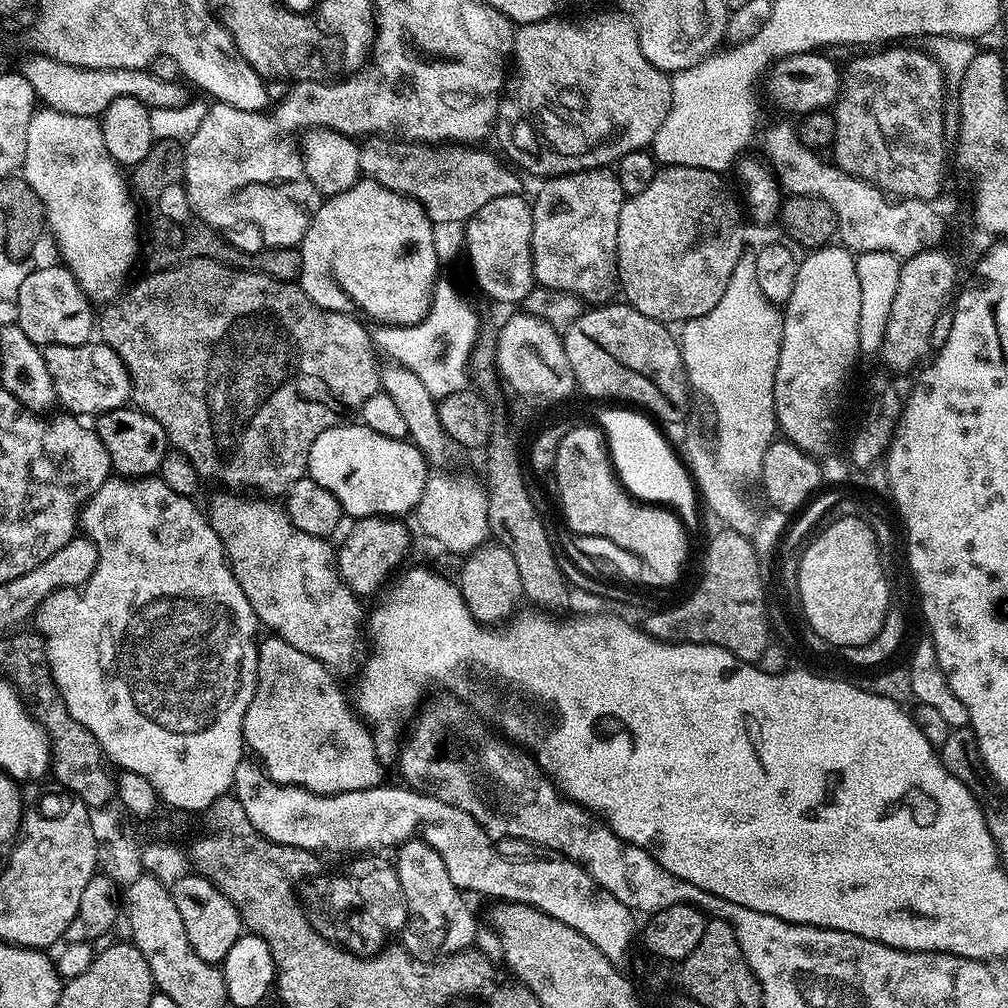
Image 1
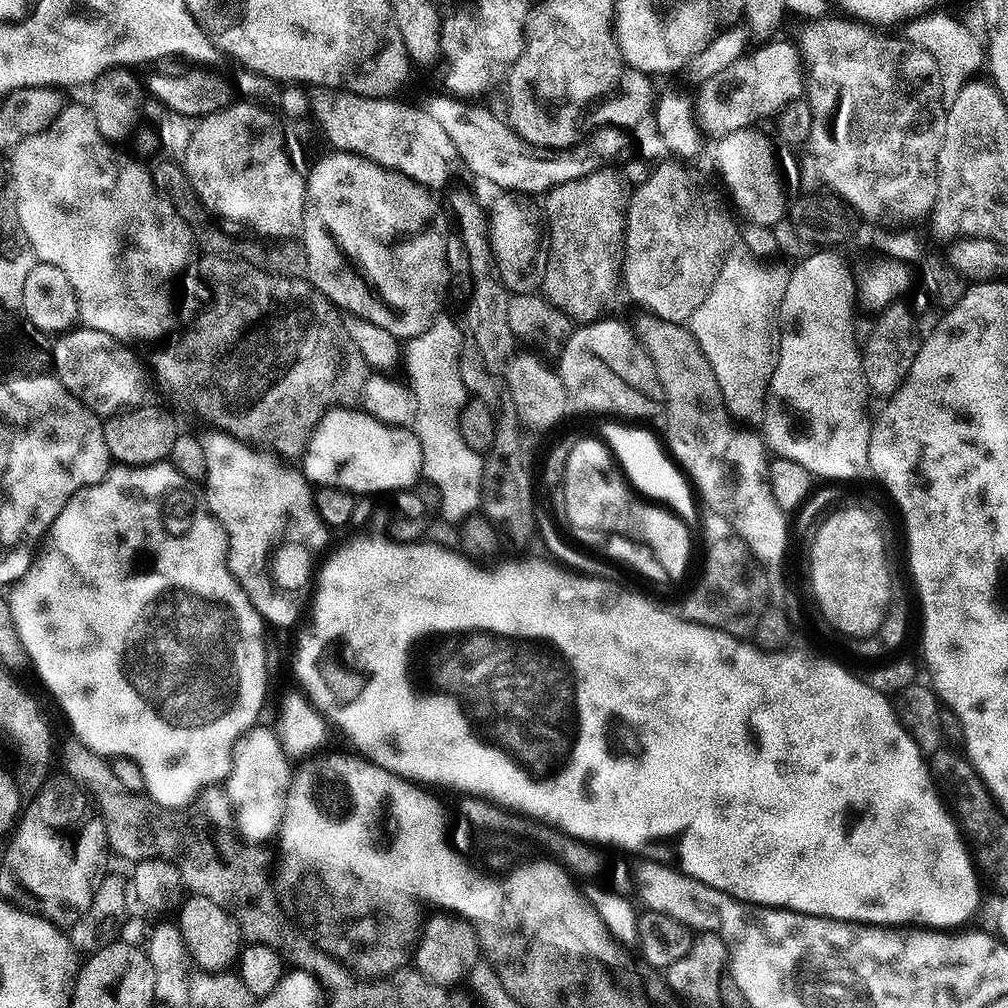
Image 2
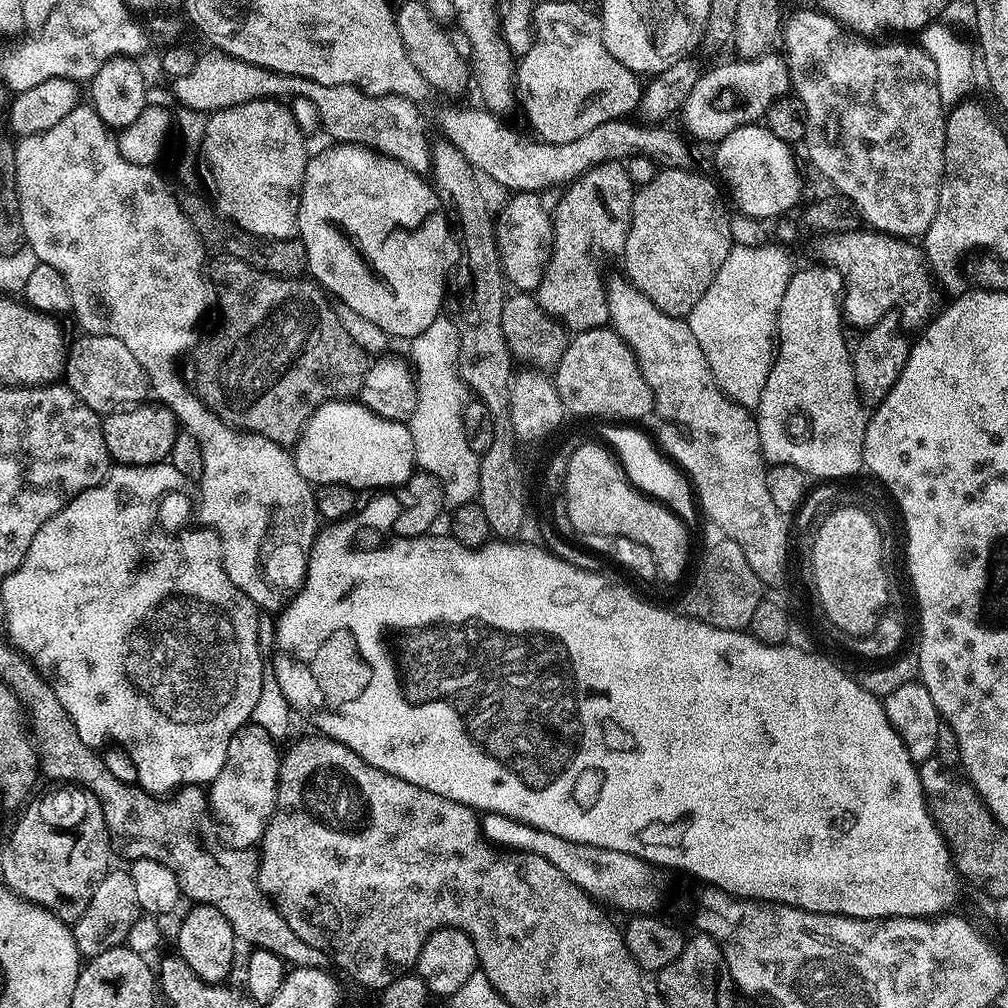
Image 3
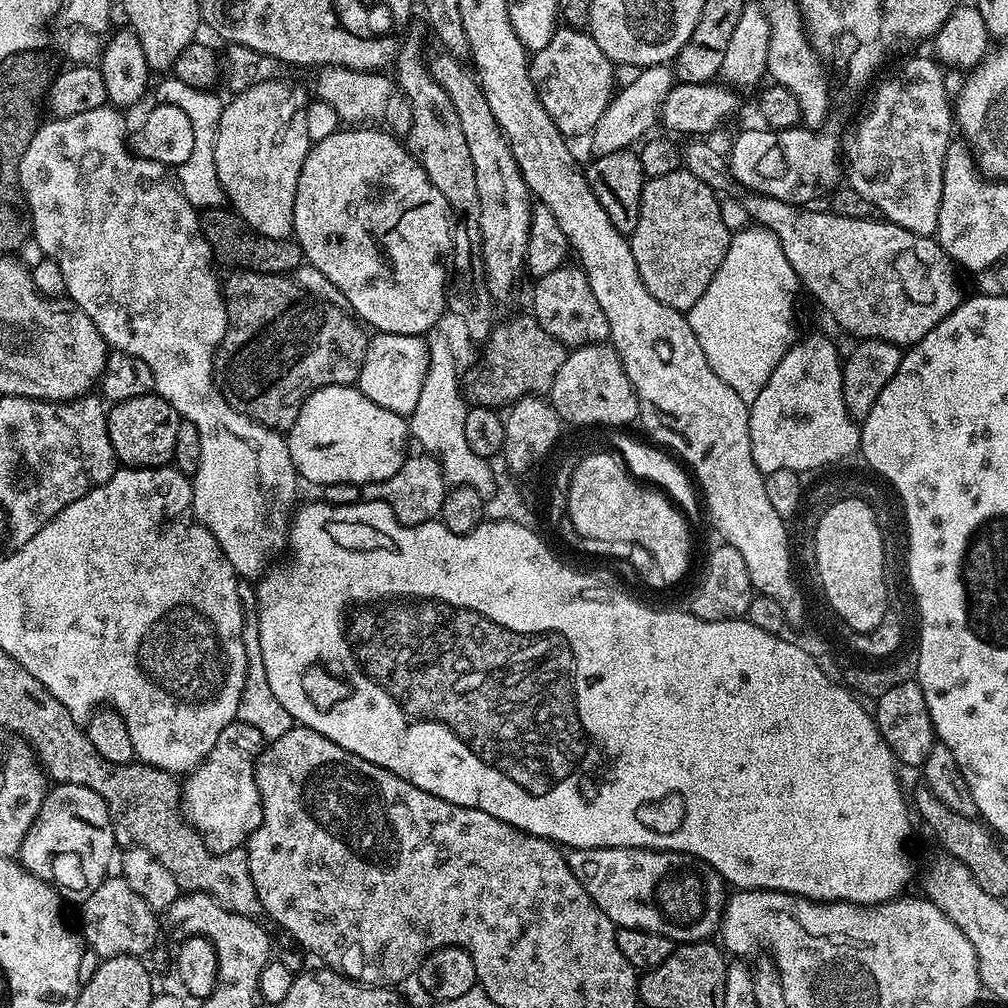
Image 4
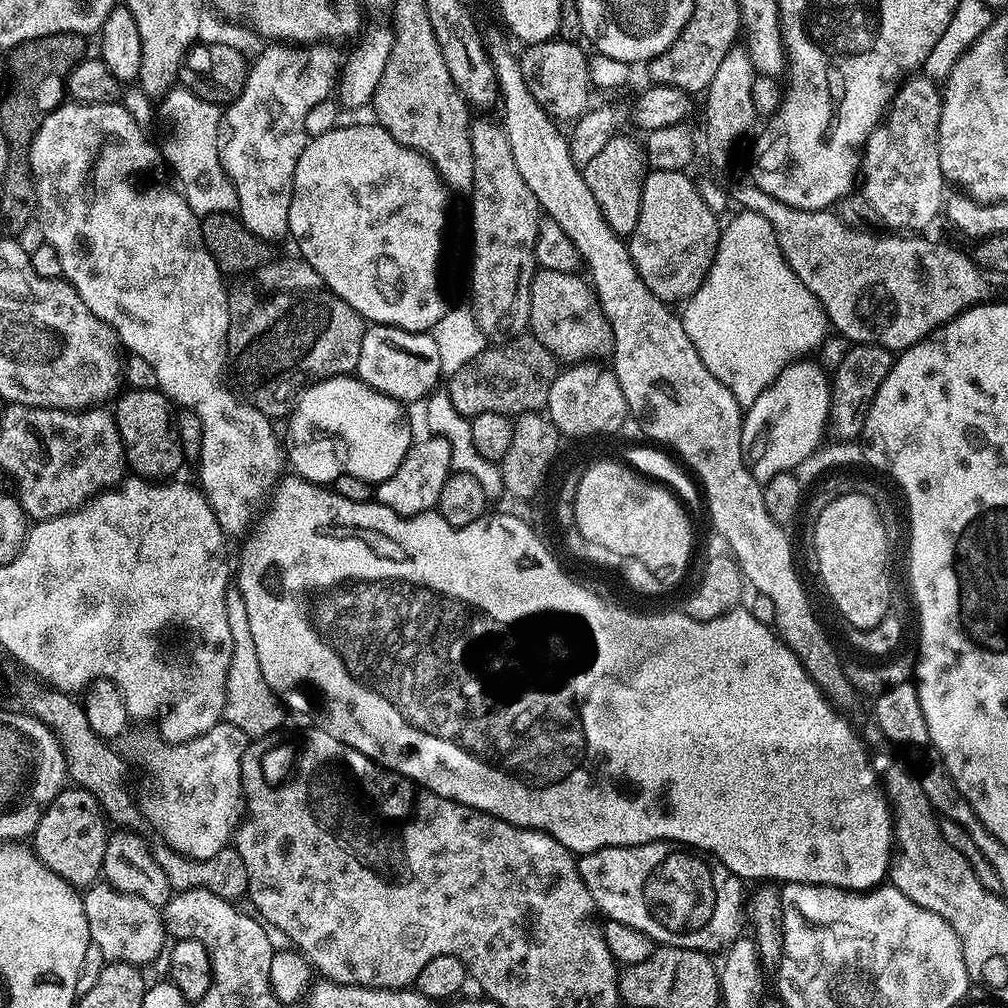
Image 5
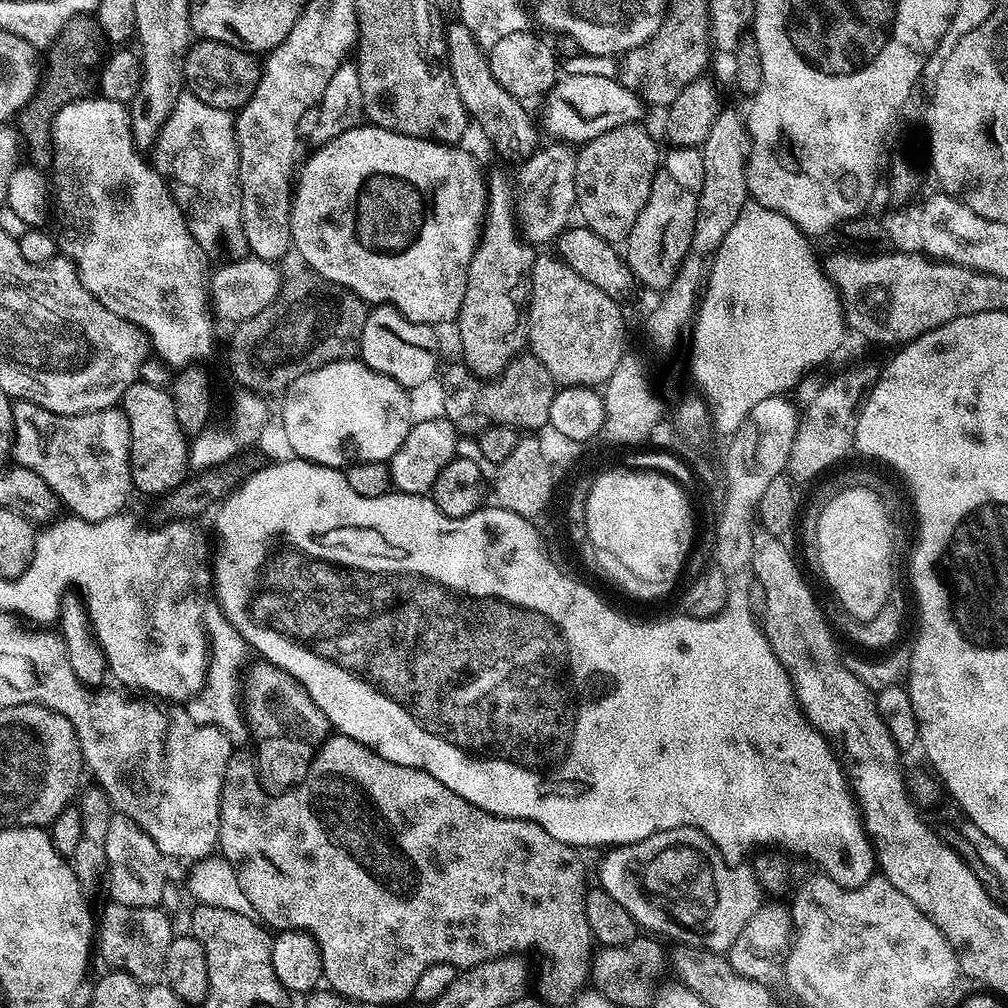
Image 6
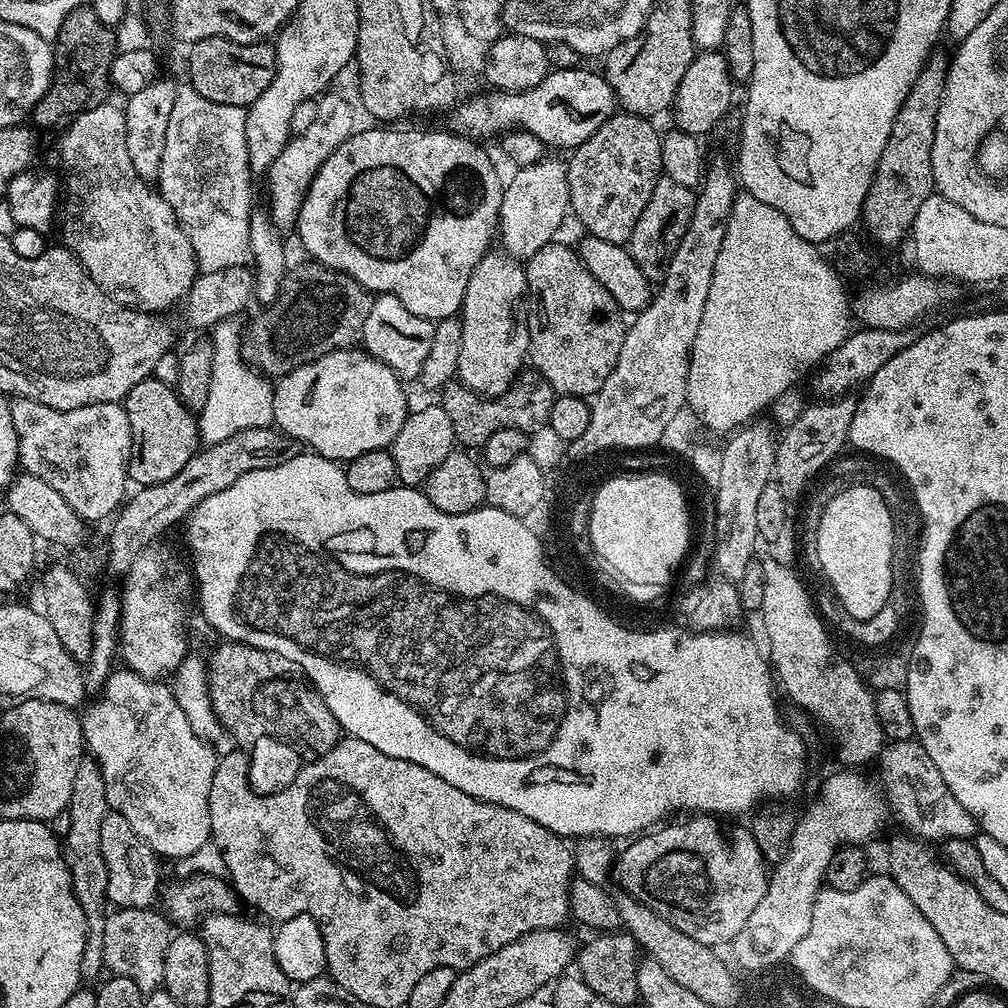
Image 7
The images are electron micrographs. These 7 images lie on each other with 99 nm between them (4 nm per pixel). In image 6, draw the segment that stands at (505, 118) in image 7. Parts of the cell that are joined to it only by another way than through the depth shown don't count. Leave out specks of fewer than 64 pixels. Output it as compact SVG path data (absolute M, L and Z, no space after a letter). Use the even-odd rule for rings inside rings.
M561 75L555 87L546 93L544 102L544 124L549 134L557 141L572 146L583 145L598 138L598 134L623 124L637 123L641 119L640 115L646 111L644 101L626 86L622 86L619 79L597 75Z

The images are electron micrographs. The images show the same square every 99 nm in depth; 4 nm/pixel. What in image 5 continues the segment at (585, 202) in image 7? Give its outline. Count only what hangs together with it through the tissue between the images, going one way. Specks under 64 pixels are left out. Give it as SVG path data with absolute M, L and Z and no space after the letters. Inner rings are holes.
M615 134L606 142L606 146L589 164L582 168L586 186L590 186L590 194L594 194L594 202L602 210L602 218L617 233L630 234L634 226L638 226L638 214L642 210L642 192L646 175L646 152L636 140L628 136Z

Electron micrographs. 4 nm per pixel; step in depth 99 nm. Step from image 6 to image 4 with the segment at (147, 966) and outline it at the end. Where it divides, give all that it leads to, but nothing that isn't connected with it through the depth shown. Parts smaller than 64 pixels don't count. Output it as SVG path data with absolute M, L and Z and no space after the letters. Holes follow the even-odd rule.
M119 874L109 875L90 894L90 898L83 901L84 932L82 940L97 952L97 957L109 956L139 956L143 957L156 944L156 928L158 932L158 916L149 904L142 902L134 890Z

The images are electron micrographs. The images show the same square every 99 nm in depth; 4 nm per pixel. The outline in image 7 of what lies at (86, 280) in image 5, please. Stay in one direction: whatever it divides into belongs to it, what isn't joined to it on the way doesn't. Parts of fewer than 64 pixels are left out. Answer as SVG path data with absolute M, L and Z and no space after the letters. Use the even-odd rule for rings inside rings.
M105 102L80 111L84 112L73 118L72 125L60 140L60 160L72 175L68 184L66 180L66 203L62 208L63 247L79 258L80 265L88 272L89 280L109 296L116 297L121 304L138 312L167 313L171 304L179 305L183 301L196 280L198 265L194 250L172 207L149 181L141 179L134 166L130 166L130 154L126 154L123 108Z

